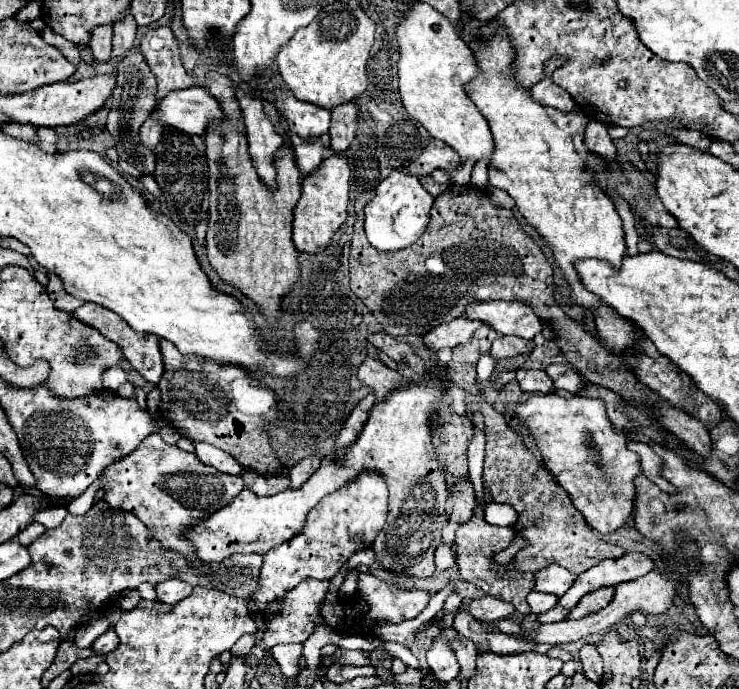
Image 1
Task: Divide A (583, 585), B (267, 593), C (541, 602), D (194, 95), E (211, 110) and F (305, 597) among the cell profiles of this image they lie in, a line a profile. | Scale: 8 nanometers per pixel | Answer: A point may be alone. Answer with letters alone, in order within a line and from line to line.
A
B
C
D E
F

